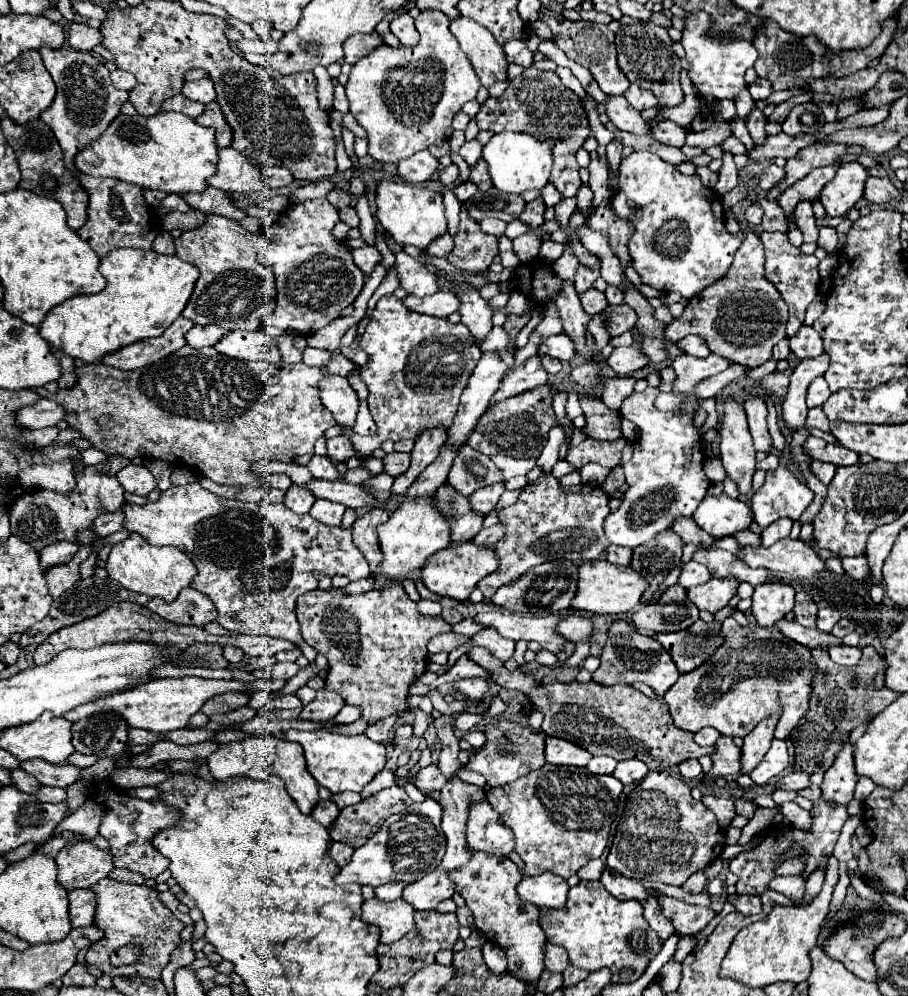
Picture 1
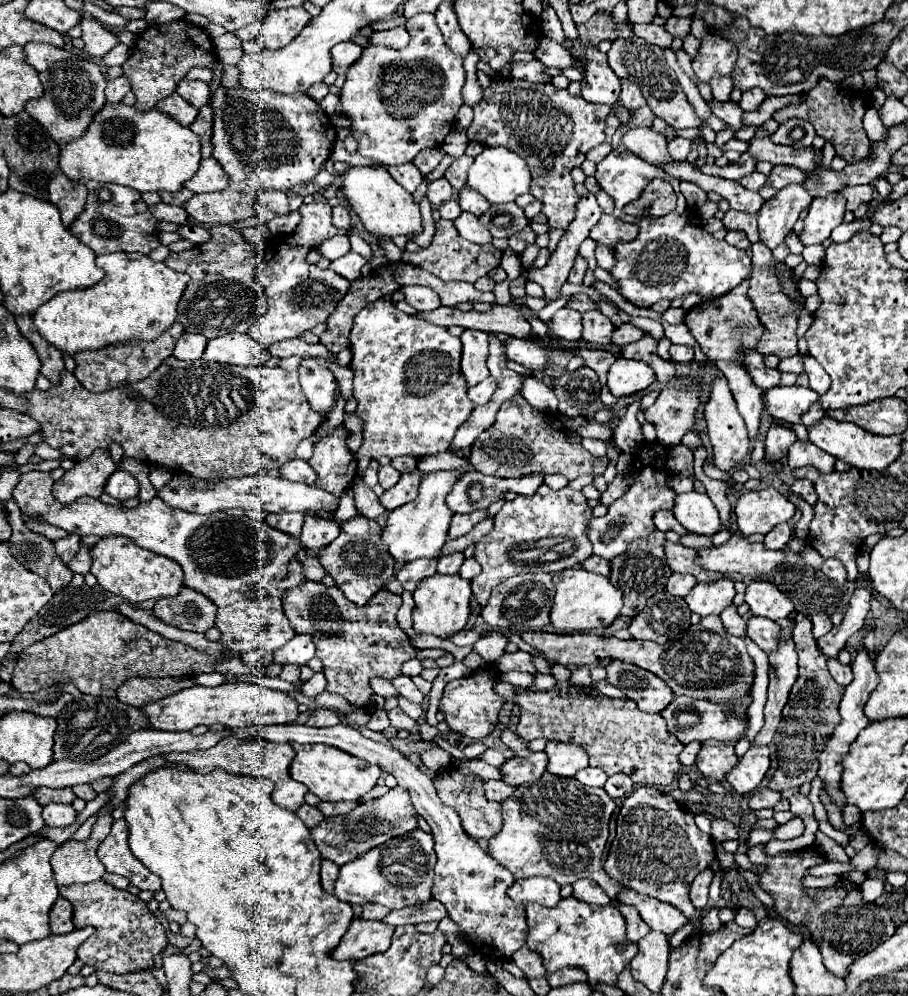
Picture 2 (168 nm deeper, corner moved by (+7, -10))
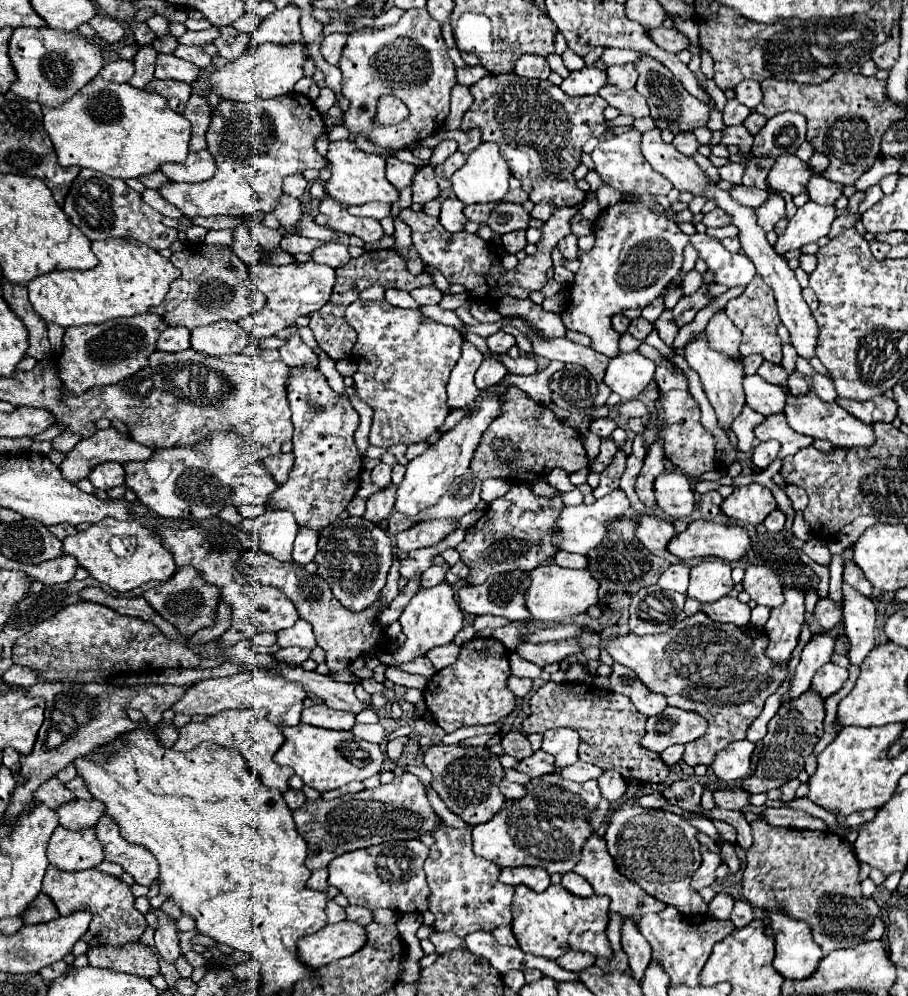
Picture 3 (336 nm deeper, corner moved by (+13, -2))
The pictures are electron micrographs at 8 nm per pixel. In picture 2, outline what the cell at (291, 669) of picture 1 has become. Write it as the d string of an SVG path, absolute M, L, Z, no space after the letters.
M285 664L281 674L279 674L279 678L291 682L293 686L297 686L299 684L299 666L297 664Z

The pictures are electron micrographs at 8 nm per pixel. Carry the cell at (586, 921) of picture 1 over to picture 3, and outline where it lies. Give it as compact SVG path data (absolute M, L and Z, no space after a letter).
M551 884L545 892L533 892L531 888L525 886L515 886L515 896L513 896L513 934L519 942L519 948L527 954L533 956L543 956L547 960L557 960L569 950L581 950L589 952L593 956L609 958L613 956L613 950L609 948L609 940L605 940L605 924L609 922L609 898L607 896L589 896L589 898L579 898L567 892L561 884Z

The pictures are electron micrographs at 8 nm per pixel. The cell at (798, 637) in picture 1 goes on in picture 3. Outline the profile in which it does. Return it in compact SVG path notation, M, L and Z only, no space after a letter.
M723 596L711 604L701 604L701 612L705 612L713 622L733 622L743 628L749 624L751 608L733 596Z

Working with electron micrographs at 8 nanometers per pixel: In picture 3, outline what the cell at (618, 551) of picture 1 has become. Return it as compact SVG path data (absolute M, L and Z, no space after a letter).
M557 552L553 560L555 560L555 564L559 564L563 568L585 568L585 564L587 564L585 556L569 554L569 552Z

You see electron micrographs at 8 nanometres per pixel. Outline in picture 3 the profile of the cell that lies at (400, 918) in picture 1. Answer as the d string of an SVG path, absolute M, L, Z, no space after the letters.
M343 920L343 922L337 922L337 924L327 924L319 932L297 940L297 956L307 968L315 970L315 968L321 968L325 964L331 964L333 960L341 960L341 958L355 954L357 950L363 948L363 944L365 944L365 928L359 926L359 924Z

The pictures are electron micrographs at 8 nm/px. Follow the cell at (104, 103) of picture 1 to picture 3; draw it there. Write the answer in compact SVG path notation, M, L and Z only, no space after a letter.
M17 28L9 38L9 58L17 80L11 90L27 100L57 106L77 94L103 68L101 48L77 32L61 32L53 28Z

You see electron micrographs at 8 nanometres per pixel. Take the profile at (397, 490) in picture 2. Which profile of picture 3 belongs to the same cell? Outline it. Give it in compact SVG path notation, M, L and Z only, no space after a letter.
M391 484L391 486L387 486L387 490L373 494L367 500L367 510L365 510L363 518L373 524L381 524L383 520L387 520L393 512L393 506L395 506L395 490L397 488Z

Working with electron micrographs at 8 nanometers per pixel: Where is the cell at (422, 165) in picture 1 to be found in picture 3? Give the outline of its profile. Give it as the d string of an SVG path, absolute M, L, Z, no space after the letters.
M387 158L387 174L385 178L399 190L403 190L405 186L411 184L413 176L417 172L417 166L415 164L409 164L409 162L401 162L399 158Z

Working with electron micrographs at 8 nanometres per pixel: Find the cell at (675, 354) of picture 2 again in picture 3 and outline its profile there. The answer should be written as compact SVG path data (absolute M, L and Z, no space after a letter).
M663 310L663 312L661 312L661 316L655 320L655 330L659 332L659 338L661 338L667 346L673 344L673 338L675 338L675 334L677 334L677 326L675 326L675 322L673 322L673 318L671 318L671 310Z

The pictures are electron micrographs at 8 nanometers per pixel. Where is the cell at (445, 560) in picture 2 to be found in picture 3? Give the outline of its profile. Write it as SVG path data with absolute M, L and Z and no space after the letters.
M441 564L441 566L431 566L423 572L421 576L421 588L433 588L437 584L441 584L441 580L445 580L445 574L449 570L449 564Z

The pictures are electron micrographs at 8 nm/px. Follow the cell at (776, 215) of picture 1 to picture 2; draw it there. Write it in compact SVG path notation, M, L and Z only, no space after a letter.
M729 210L723 218L723 224L727 230L743 230L749 238L749 242L759 242L759 228L757 228L757 214L749 212L739 212L739 210Z

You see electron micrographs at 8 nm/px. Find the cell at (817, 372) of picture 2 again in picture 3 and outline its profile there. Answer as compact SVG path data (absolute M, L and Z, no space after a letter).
M815 374L813 376L813 388L817 392L817 396L823 400L823 402L835 402L839 398L835 386L833 386L833 380L827 378L827 376L821 376L821 374Z

